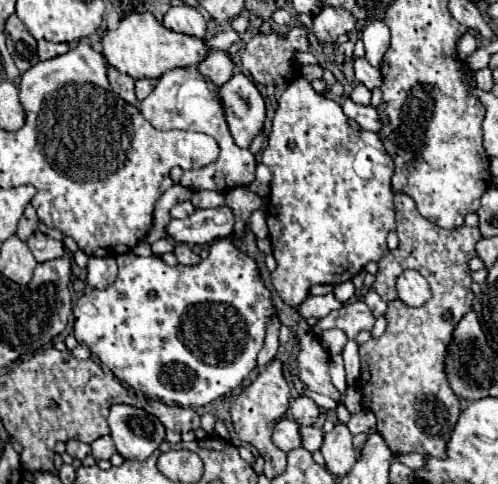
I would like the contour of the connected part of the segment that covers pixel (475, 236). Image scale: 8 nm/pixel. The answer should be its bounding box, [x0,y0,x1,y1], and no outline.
[359,192,481,458]

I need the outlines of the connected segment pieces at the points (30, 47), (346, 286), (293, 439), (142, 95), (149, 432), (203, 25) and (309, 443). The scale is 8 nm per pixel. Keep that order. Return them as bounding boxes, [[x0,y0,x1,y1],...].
[[5,14,39,72],[334,280,355,303],[273,418,301,452],[135,78,157,100],[107,404,165,460],[163,4,207,38],[301,426,325,452]]

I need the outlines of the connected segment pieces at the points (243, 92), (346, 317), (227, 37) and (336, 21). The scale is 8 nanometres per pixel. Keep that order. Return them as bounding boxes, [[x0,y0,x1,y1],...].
[[219,74,265,148],[313,300,375,340],[207,30,239,50],[311,6,357,44]]

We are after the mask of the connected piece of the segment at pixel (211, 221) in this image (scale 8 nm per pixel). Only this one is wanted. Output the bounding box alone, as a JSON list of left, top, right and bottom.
[165,206,235,244]

